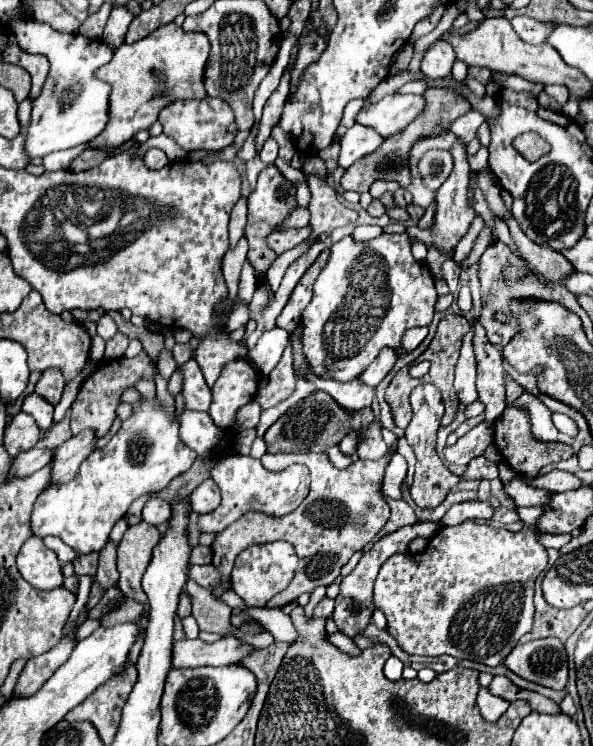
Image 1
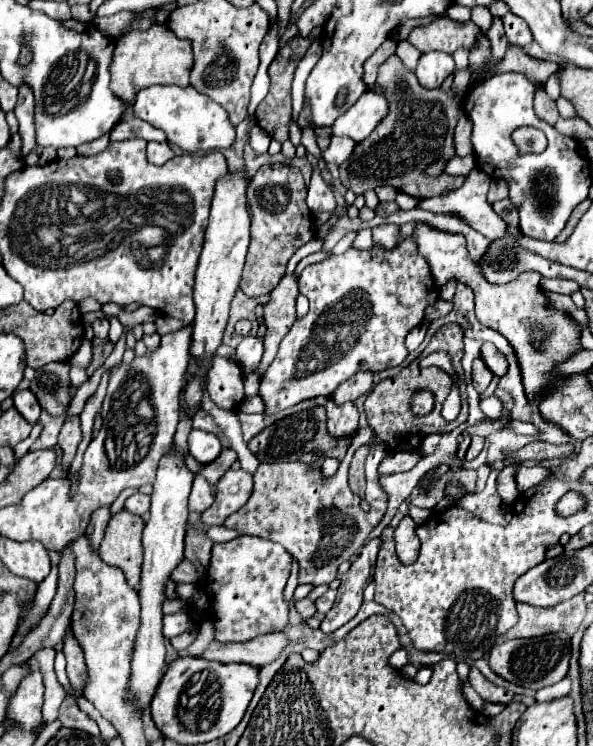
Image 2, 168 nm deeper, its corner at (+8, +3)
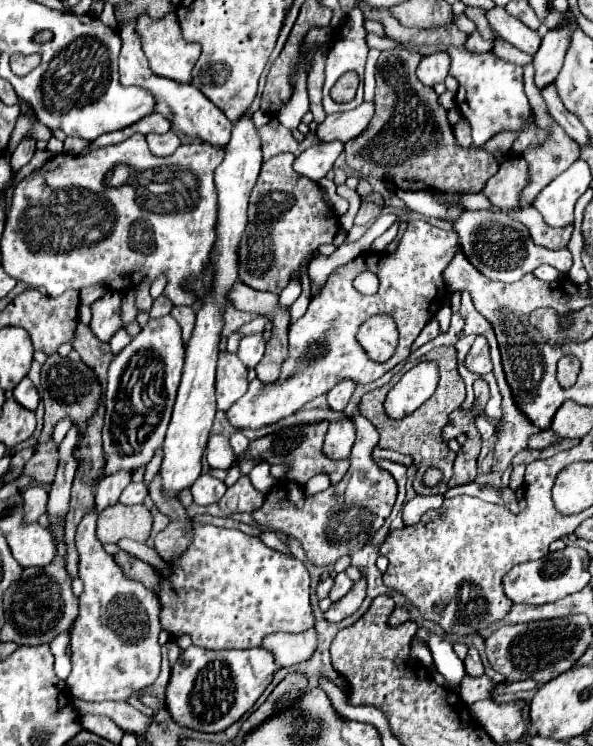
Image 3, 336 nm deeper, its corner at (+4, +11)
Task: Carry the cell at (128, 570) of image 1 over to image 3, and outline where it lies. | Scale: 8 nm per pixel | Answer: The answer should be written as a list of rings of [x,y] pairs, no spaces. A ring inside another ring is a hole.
[[[114,504],[98,514],[96,536],[102,544],[118,542],[122,538],[132,538],[136,542],[146,542],[152,530],[152,514],[144,504],[126,506]]]

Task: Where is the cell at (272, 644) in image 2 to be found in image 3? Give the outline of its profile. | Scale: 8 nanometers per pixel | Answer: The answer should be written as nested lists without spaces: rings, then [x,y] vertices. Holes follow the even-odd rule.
[[[310,628],[302,634],[272,634],[264,638],[262,648],[274,652],[278,666],[296,666],[312,658],[318,646],[316,632]]]

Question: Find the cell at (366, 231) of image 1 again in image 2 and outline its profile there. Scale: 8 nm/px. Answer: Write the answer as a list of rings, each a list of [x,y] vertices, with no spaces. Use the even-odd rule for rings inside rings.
[[[352,230],[352,232],[348,232],[336,246],[334,246],[334,250],[332,252],[336,252],[336,254],[342,254],[342,252],[346,252],[346,250],[350,250],[352,248],[352,244],[354,244],[354,240],[356,240],[356,236],[358,236],[358,230]]]

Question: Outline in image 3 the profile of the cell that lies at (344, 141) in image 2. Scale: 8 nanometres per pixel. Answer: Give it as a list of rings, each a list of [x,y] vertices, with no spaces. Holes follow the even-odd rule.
[[[328,142],[328,144],[314,144],[306,148],[296,160],[294,160],[294,170],[300,176],[306,176],[314,182],[322,180],[334,166],[334,160],[340,156],[344,150],[342,142]]]

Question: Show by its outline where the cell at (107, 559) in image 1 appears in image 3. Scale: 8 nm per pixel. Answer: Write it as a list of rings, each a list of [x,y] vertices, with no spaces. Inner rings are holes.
[[[114,472],[114,474],[102,476],[102,480],[98,482],[98,488],[96,488],[96,510],[102,512],[104,508],[118,504],[120,492],[130,482],[132,482],[132,474],[130,472]]]

